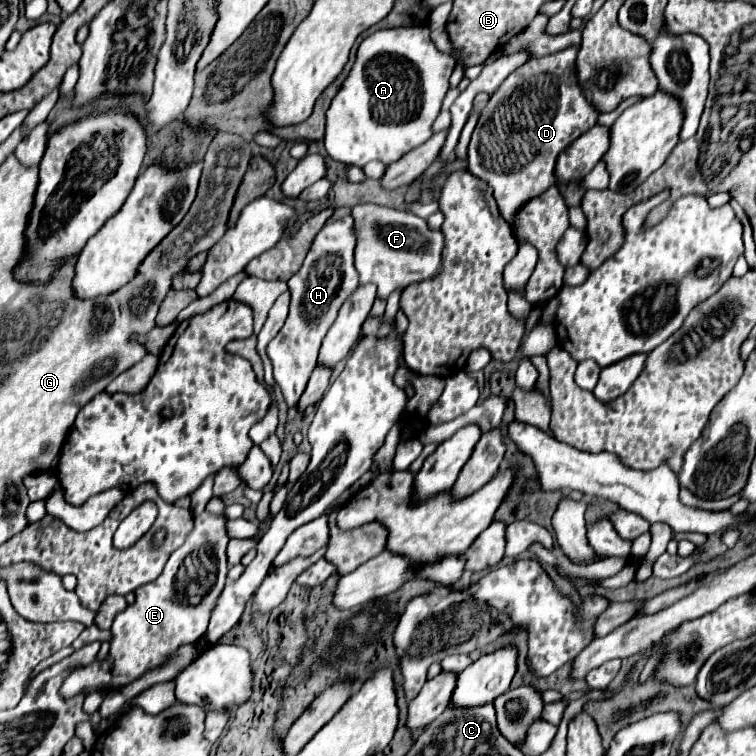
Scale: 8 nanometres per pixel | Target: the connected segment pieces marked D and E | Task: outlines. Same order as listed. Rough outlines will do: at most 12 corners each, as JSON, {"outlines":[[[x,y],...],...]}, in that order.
{"outlines":[[[577,46],[531,56],[493,92],[469,172],[505,220],[555,184],[599,112]],[[195,516],[61,686],[114,690],[197,642],[227,578],[225,516]]]}

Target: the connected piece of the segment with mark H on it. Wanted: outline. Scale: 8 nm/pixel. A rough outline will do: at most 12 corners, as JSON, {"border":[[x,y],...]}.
{"border":[[353,218],[323,226],[267,346],[287,406],[359,286]]}

